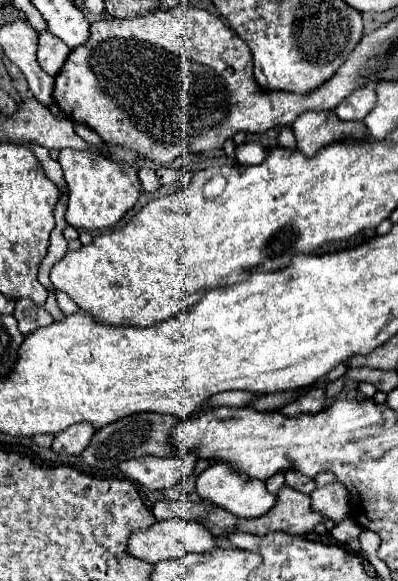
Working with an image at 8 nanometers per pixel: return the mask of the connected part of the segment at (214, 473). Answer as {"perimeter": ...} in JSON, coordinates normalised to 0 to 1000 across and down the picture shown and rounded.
{"perimeter":[[[533,799],[523,802],[492,826],[492,843],[508,861],[528,861],[543,871],[558,871],[563,878],[583,881],[598,892],[648,892],[663,888],[693,864],[693,854],[668,843],[668,833],[658,826],[638,826],[628,819],[583,812],[568,799]]]}

